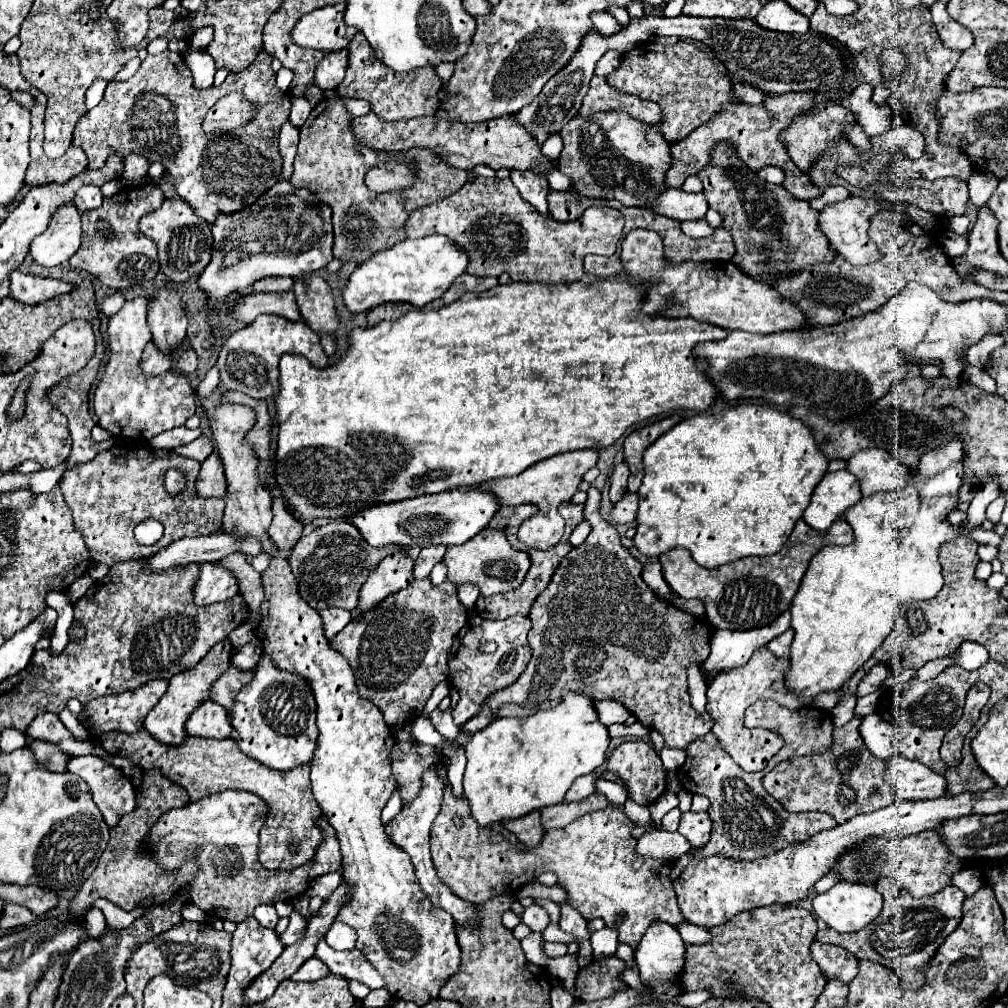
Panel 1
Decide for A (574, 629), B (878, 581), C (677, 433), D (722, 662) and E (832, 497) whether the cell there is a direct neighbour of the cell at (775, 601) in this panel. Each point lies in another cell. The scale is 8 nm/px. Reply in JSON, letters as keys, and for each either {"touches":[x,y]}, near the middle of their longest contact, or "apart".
{"A":{"touches":[709,621]},"B":{"touches":[821,549]},"C":{"touches":[734,559]},"D":{"touches":[752,627]},"E":{"touches":[817,529]}}

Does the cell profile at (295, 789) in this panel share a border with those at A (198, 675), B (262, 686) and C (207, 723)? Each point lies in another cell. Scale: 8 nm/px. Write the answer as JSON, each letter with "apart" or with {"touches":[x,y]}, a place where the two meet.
{"A":{"touches":[163,743]},"B":{"touches":[263,763]},"C":{"touches":[209,738]}}

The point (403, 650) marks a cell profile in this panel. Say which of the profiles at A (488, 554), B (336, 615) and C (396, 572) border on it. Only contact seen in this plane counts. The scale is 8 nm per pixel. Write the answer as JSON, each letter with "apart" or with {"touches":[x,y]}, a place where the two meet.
{"A":{"touches":[452,582]},"B":{"touches":[341,631]},"C":{"touches":[382,599]}}

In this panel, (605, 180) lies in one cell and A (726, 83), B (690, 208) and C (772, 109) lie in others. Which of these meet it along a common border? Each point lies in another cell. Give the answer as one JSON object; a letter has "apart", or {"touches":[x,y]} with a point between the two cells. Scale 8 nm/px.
{"A":{"touches":[662,135]},"B":{"touches":[655,196]},"C":{"touches":[668,166]}}

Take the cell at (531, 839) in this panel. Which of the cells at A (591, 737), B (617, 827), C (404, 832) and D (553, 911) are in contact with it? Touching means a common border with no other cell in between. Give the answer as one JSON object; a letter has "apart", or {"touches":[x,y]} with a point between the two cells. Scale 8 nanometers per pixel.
{"A":{"touches":[521,817]},"B":{"touches":[520,841]},"C":"apart","D":"apart"}

